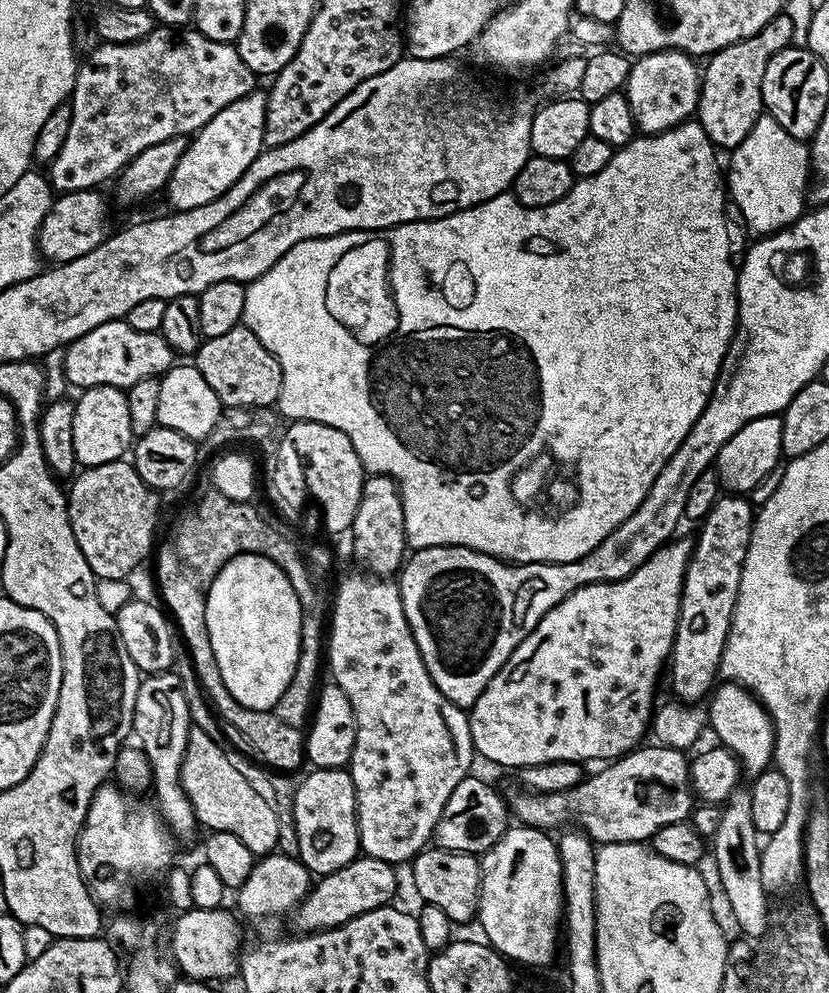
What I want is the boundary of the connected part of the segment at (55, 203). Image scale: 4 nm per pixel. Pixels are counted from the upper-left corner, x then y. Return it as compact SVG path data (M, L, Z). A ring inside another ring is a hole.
M83 188L73 192L61 192L52 201L52 209L42 218L40 227L40 254L53 265L74 262L82 254L90 254L110 235L108 228L108 204L96 188Z

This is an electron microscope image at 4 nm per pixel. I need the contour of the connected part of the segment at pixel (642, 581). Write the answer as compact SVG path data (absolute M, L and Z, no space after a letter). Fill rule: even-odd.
M673 539L671 542L663 544L660 549L638 570L634 570L626 578L615 580L614 582L598 582L597 584L586 584L581 588L575 588L558 606L551 608L549 612L534 626L532 632L526 634L526 638L510 654L510 658L490 678L486 690L474 701L470 709L468 721L470 722L470 734L472 735L472 746L477 753L480 752L492 764L501 764L504 768L529 768L535 764L545 764L546 762L558 762L559 760L574 760L577 762L589 762L588 760L604 760L600 762L611 762L626 753L633 751L641 743L644 731L649 731L650 721L654 716L652 699L656 696L656 679L660 676L660 671L665 671L666 661L672 655L672 644L676 641L676 623L680 613L680 595L684 585L684 575L688 569L688 560L692 557L693 541Z

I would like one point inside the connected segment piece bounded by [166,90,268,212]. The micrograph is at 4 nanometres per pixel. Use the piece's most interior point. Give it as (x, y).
(217, 155)

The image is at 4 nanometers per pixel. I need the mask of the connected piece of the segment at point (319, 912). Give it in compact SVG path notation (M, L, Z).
M360 854L329 876L319 877L308 890L304 901L294 909L296 924L301 933L320 934L325 928L337 928L375 908L391 905L395 892L395 870L393 865L378 858Z

